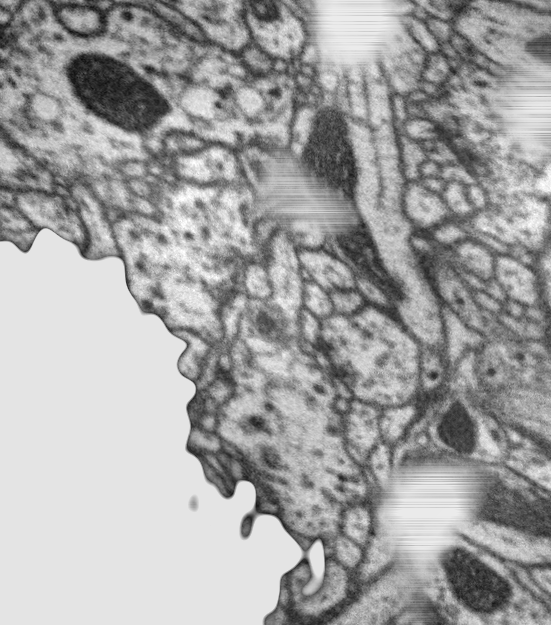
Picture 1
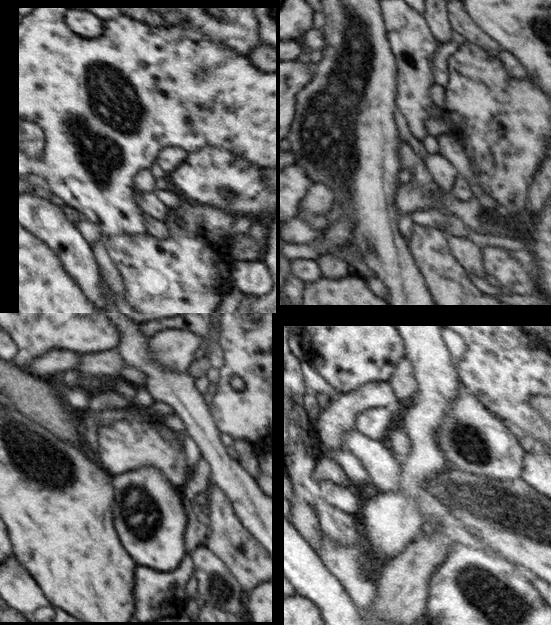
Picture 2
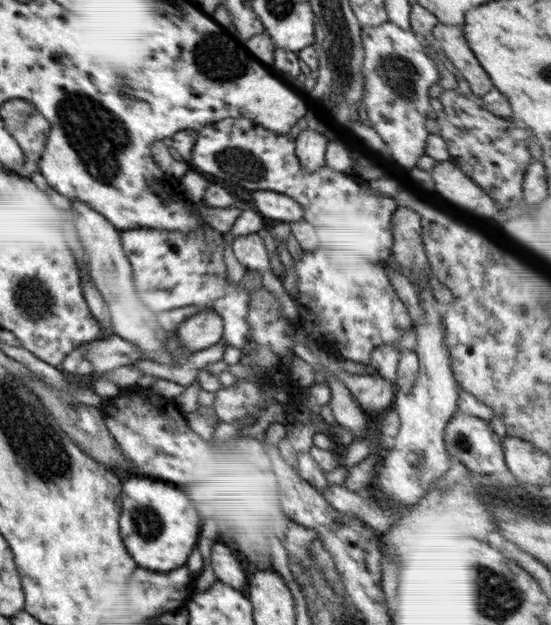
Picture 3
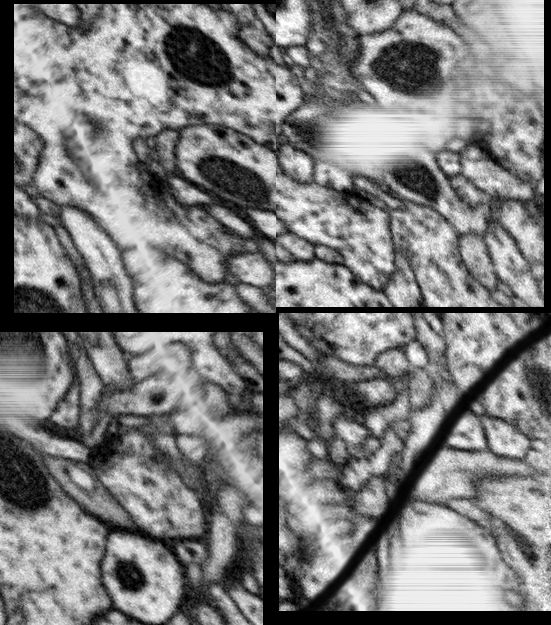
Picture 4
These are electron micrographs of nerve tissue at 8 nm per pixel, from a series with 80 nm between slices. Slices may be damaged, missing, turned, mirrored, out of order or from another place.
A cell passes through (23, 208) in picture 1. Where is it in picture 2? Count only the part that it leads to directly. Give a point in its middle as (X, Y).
(40, 217)

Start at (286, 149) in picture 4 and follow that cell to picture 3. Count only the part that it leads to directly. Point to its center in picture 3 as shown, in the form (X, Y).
(311, 149)

